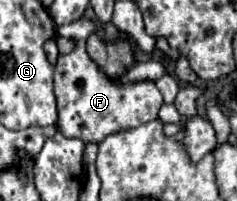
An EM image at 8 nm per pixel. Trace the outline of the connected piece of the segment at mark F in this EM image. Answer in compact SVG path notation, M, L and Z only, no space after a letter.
M78 19L70 25L62 25L58 33L62 37L74 37L76 49L68 55L58 55L54 67L54 93L58 103L58 129L66 137L82 139L84 143L100 143L106 135L118 133L120 129L134 129L136 125L148 123L158 117L162 105L162 95L152 81L140 83L120 83L108 79L96 63L86 55L86 37L94 31L90 19Z

